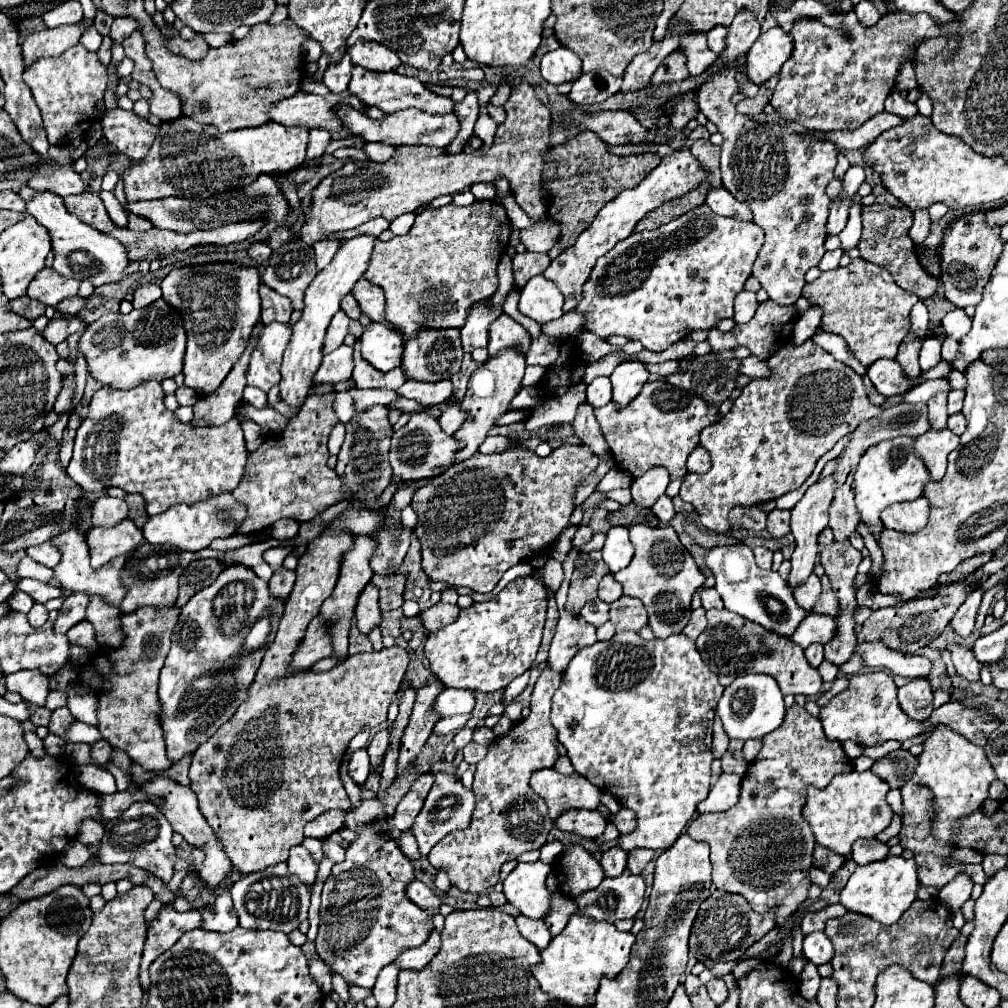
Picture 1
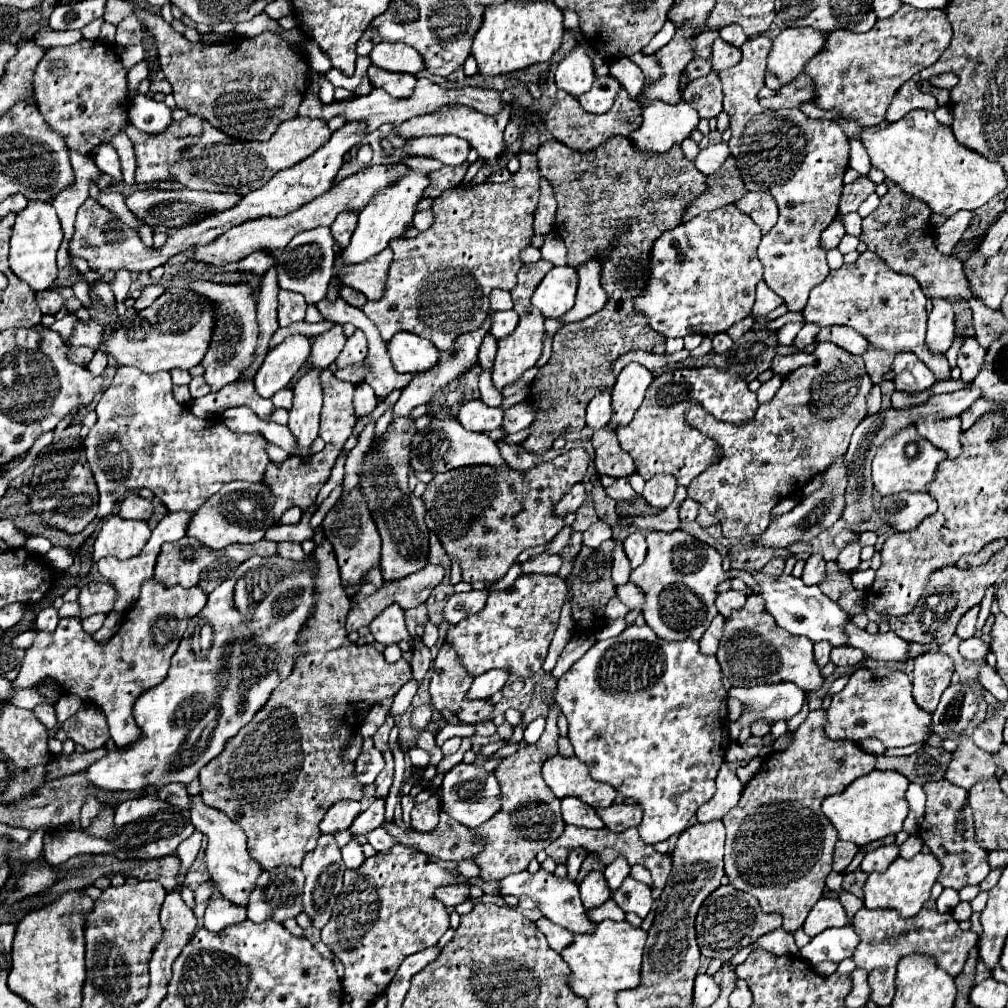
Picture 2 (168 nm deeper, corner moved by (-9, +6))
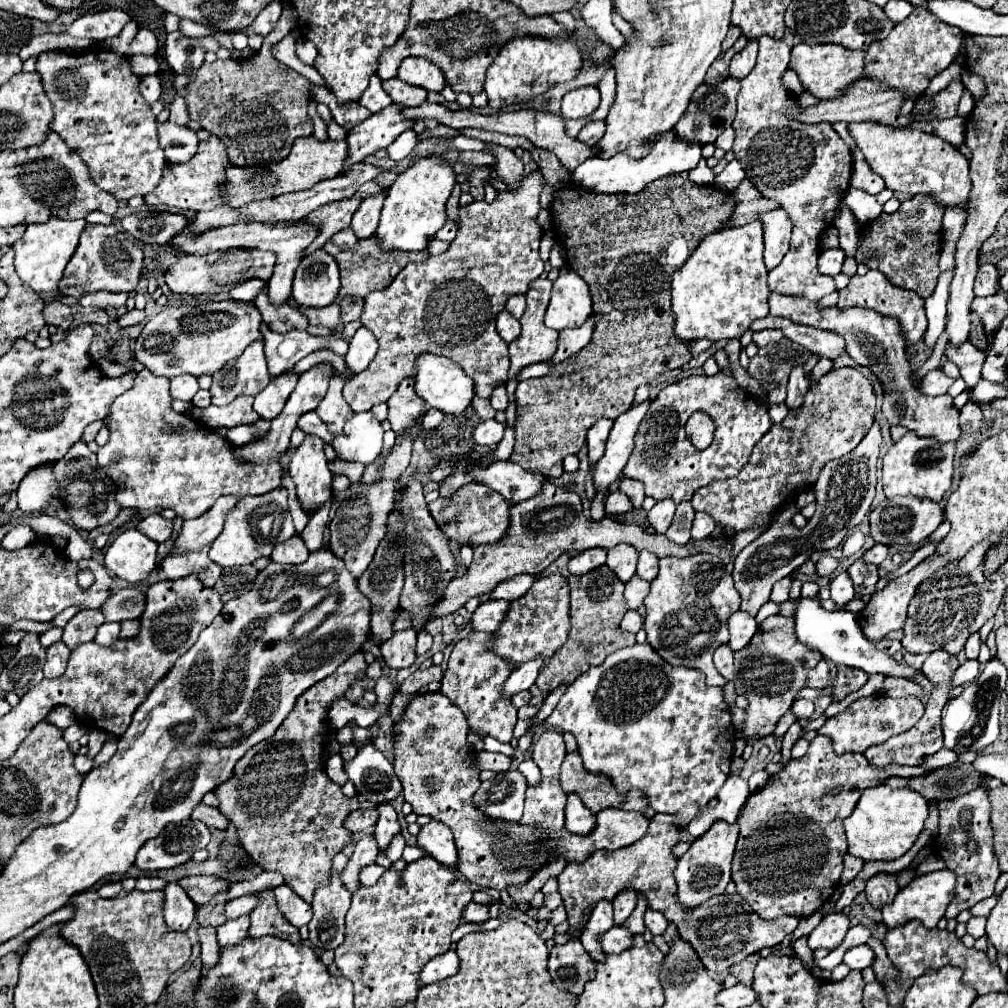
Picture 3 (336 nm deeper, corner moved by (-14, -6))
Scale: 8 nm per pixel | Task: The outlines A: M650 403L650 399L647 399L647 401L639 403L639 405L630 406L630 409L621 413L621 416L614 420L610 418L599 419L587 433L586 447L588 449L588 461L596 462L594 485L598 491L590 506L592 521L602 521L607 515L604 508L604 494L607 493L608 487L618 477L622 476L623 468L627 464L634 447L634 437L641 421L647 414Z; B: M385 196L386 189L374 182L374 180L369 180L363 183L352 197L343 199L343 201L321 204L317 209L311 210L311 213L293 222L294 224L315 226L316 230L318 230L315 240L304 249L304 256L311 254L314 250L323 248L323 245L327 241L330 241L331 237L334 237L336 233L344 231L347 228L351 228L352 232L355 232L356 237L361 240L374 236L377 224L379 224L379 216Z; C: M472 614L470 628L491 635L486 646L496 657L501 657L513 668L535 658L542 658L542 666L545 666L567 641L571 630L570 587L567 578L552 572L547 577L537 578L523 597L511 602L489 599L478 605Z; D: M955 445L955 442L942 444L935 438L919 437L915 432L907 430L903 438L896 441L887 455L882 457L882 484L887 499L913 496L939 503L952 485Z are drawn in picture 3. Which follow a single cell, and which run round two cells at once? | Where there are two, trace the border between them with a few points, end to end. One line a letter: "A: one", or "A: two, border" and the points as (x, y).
A: two, border (614, 420), (608, 432), (604, 453), (596, 462)
B: two, border (385, 194), (375, 193), (368, 196), (351, 215), (349, 220), (350, 227)
C: two, border (509, 602), (502, 619), (491, 634)
D: one

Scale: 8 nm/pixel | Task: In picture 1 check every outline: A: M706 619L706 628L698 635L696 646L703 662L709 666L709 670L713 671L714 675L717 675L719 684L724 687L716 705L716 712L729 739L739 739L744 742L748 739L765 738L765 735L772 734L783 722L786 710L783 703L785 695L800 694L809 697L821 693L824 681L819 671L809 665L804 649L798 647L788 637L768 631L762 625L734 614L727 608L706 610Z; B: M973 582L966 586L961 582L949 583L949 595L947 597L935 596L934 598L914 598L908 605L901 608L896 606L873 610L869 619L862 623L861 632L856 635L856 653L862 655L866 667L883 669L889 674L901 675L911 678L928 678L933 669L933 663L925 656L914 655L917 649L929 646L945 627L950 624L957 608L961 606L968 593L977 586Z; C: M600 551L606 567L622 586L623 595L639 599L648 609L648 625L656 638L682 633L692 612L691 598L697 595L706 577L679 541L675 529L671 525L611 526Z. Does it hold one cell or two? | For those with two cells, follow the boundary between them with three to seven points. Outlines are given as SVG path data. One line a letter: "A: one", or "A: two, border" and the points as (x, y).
A: two, border (724, 688), (738, 674), (760, 672), (768, 674), (776, 682), (784, 695)
B: two, border (857, 644), (881, 641), (888, 648), (913, 654)
C: two, border (628, 528), (628, 539), (633, 547), (631, 559), (626, 566), (611, 573)

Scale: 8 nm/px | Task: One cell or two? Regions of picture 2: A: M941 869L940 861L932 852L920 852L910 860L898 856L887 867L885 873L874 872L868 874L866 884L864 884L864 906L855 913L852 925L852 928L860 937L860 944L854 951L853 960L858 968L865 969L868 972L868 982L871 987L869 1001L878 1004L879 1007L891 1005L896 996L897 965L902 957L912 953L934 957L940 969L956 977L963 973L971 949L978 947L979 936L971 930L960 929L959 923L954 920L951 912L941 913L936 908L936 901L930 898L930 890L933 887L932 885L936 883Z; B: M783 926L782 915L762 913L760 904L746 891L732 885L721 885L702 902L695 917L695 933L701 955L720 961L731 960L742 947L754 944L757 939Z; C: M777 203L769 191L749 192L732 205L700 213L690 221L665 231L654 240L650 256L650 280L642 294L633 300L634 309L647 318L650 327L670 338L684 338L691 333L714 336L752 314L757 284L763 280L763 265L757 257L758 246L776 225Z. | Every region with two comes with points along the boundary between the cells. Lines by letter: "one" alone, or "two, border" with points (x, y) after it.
A: two, border (930, 899), (915, 914), (907, 917), (902, 917), (895, 908), (871, 909), (864, 904)
B: one
C: two, border (732, 204), (735, 204), (745, 212), (763, 235)

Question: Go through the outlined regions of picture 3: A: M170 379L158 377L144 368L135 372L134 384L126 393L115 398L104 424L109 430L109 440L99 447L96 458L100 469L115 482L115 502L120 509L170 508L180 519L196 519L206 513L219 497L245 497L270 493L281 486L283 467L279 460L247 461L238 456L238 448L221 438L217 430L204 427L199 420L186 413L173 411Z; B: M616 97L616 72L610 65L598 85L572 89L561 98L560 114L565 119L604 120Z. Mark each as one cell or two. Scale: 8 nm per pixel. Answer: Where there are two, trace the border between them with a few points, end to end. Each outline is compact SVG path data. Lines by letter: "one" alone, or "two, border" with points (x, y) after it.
A: one
B: two, border (597, 86), (599, 103), (589, 118)

